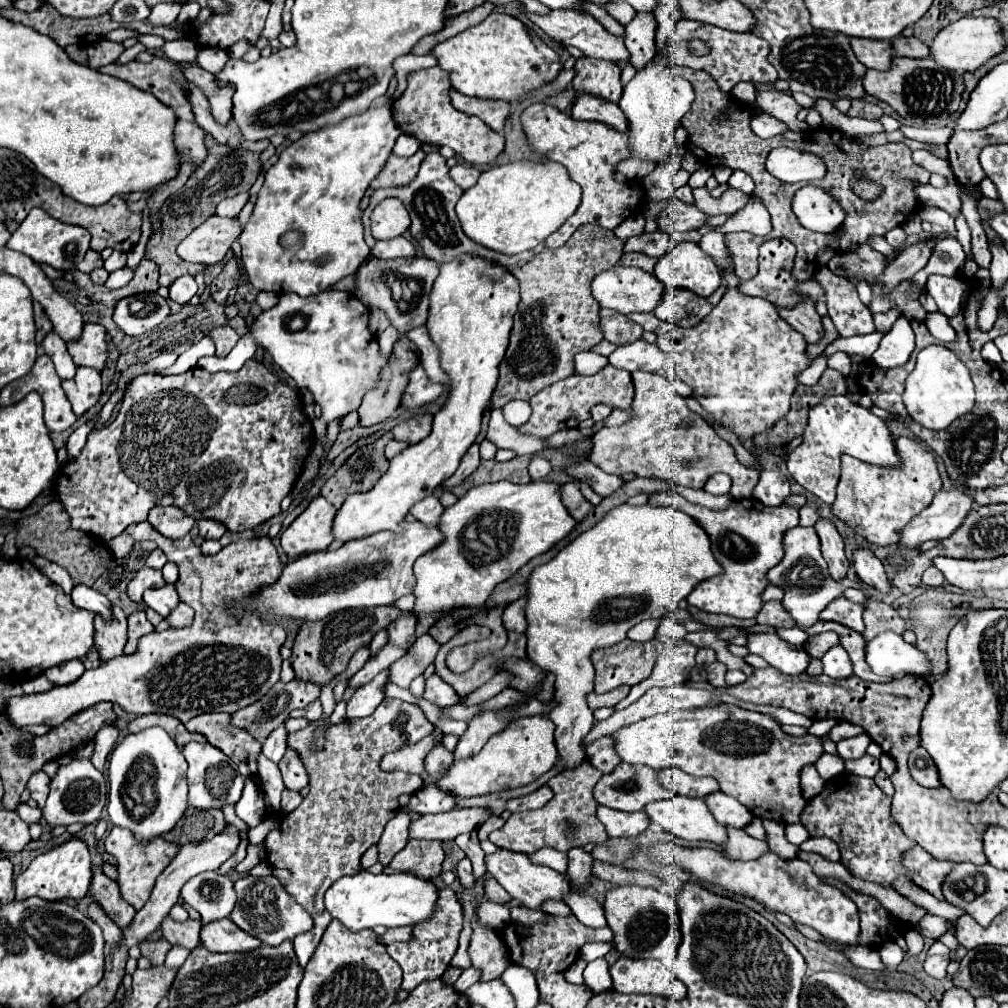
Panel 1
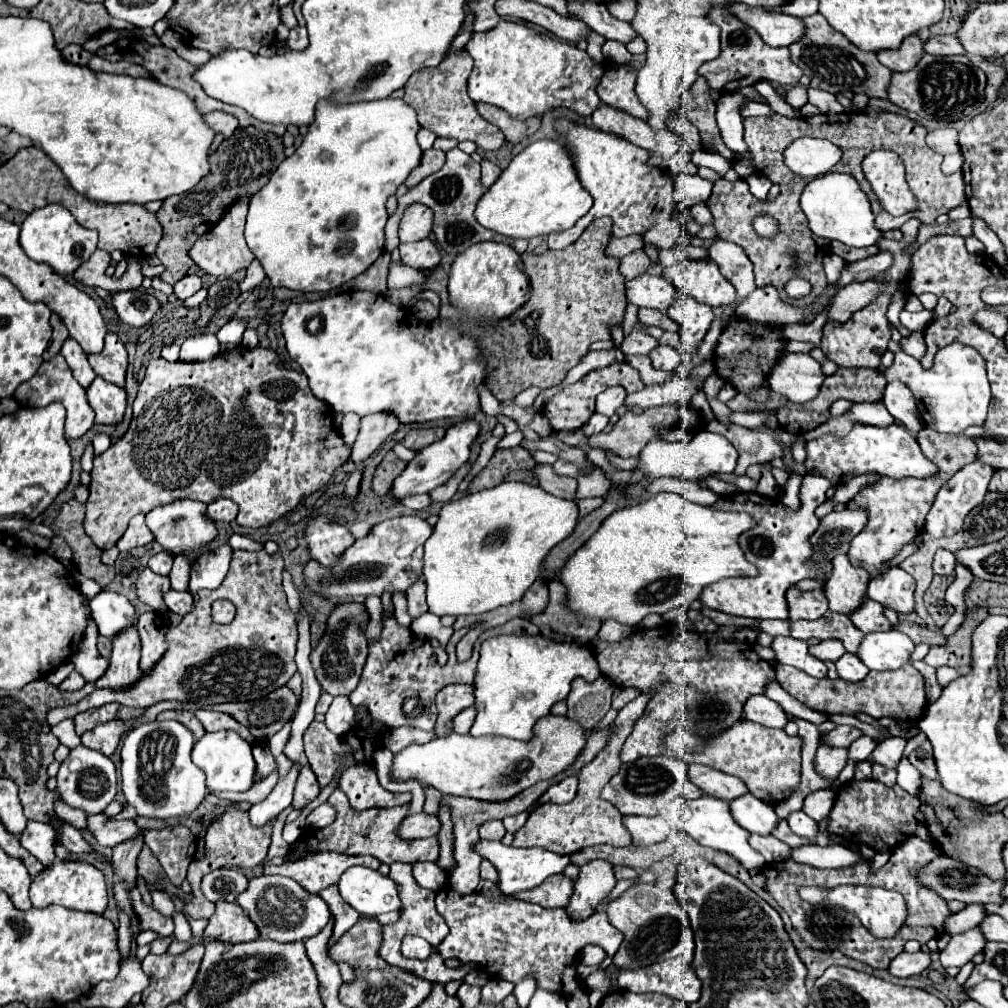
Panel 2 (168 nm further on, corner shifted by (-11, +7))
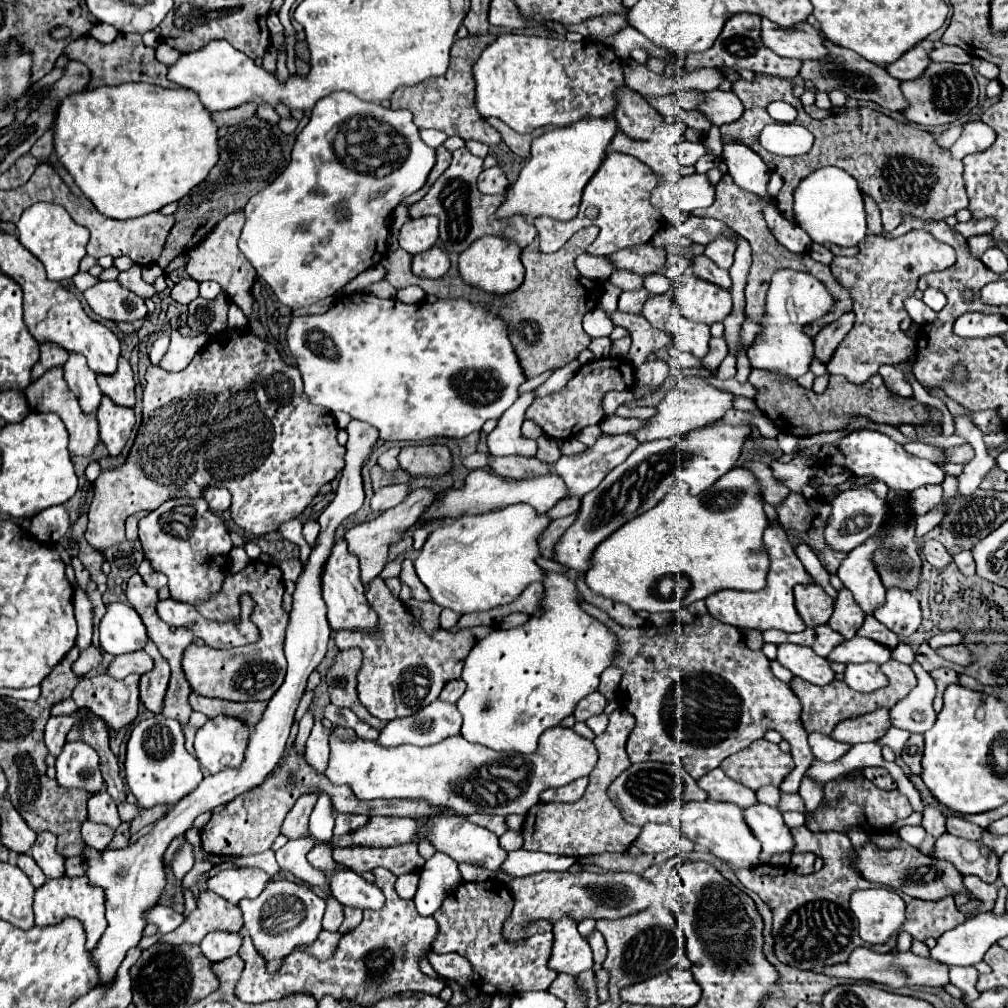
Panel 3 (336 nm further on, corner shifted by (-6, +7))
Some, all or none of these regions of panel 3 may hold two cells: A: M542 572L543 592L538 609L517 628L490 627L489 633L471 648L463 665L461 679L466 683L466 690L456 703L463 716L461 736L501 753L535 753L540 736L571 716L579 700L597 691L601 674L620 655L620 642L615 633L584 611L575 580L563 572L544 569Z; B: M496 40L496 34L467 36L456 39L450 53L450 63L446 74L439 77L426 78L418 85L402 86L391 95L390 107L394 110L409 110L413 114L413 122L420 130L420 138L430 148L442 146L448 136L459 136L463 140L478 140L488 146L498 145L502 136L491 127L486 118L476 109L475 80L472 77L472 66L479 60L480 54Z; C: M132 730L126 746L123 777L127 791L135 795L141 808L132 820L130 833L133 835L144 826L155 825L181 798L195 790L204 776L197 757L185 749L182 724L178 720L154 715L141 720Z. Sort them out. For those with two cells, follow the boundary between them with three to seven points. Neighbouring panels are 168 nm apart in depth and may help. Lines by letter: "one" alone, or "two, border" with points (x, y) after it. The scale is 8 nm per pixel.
A: one
B: two, border (420, 130), (424, 128), (440, 129), (447, 137)
C: two, border (141, 808), (151, 807), (156, 804), (165, 804), (169, 808)

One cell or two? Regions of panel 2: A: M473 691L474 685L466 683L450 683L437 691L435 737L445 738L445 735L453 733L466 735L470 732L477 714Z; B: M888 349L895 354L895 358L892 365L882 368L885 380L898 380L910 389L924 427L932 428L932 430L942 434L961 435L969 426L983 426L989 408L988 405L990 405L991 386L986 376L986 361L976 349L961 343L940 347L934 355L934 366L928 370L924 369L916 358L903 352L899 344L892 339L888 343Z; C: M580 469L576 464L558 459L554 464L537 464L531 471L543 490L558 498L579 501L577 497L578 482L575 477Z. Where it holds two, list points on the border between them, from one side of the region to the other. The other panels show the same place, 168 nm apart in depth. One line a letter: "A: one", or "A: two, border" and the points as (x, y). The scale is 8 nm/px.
A: two, border (473, 705), (465, 707), (452, 719), (454, 732)
B: one
C: two, border (551, 465), (557, 473), (574, 477)

